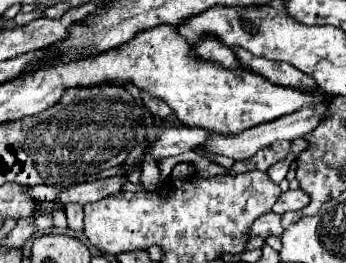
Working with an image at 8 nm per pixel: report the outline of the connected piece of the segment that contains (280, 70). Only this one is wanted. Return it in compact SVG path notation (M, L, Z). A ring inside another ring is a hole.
M234 49L236 57L246 65L250 71L260 73L266 77L270 83L280 85L280 87L292 87L292 89L304 89L304 91L318 91L316 81L308 77L306 73L300 73L296 67L286 65L286 63L276 63L264 57L256 57L244 49Z

